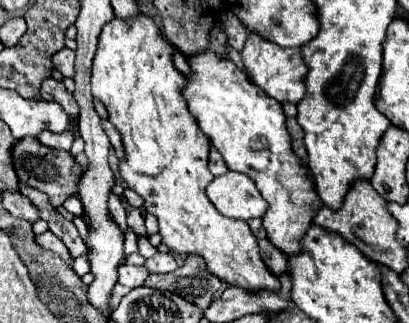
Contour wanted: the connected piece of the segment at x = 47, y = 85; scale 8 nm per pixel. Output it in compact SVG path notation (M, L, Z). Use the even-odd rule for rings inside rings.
M48 78L48 80L42 82L40 96L44 100L58 102L64 108L64 112L68 114L68 120L70 120L70 124L74 124L74 130L76 130L76 124L78 124L78 104L76 104L74 96L64 88L64 84L60 84L54 78Z

